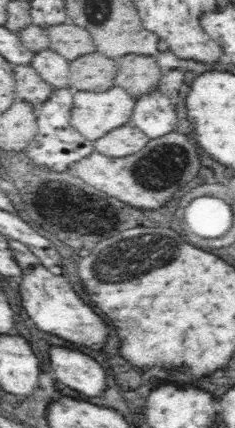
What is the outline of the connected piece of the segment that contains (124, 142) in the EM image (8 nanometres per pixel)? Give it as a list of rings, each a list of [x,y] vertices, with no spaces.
[[[123,125],[94,141],[96,152],[113,158],[131,156],[140,152],[150,138],[135,125]]]

